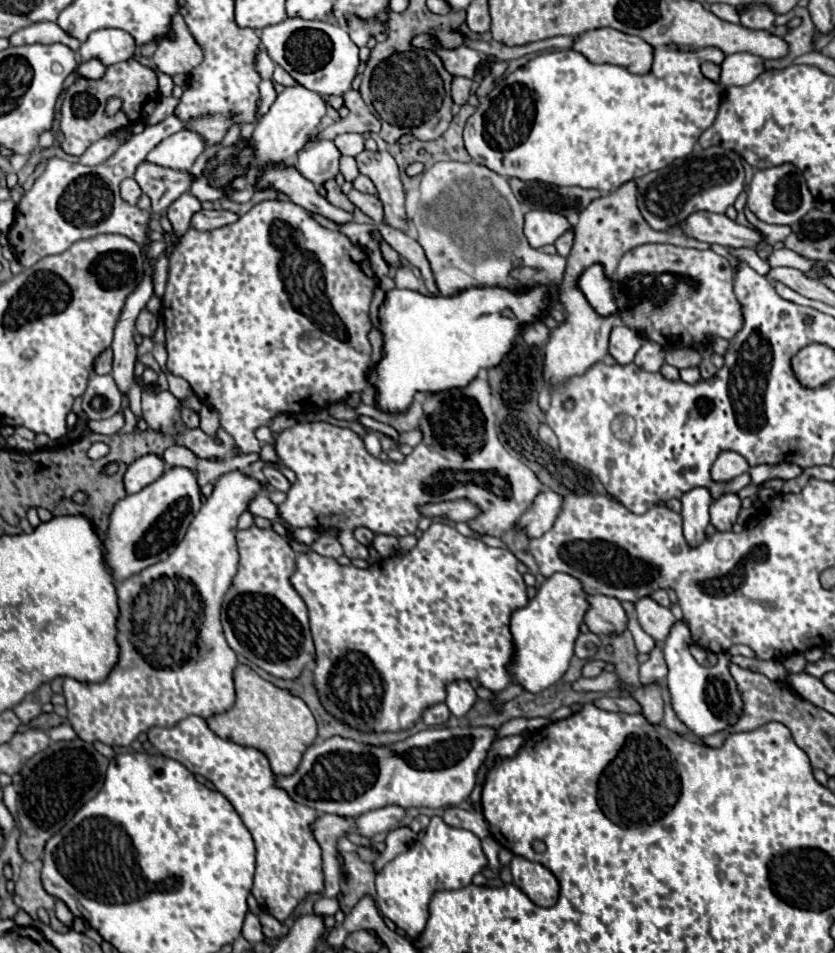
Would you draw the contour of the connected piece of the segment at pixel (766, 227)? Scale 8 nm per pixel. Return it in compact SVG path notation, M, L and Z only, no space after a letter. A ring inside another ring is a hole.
M745 208L743 212L745 212L747 220L749 220L759 232L765 232L765 236L769 236L769 244L771 244L771 246L777 244L777 242L783 242L783 240L791 234L791 226L773 226L773 224L765 224L765 222L761 222L749 208Z

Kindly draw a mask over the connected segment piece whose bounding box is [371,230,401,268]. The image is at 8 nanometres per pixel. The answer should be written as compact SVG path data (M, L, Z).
M373 230L373 232L371 232L371 240L379 246L379 250L381 250L381 254L383 254L383 260L385 260L389 266L393 266L393 268L399 268L399 266L401 266L399 254L381 238L379 230Z

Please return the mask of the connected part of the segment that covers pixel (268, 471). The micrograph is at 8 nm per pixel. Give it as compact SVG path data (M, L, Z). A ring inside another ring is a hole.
M265 468L265 470L263 470L263 476L265 476L267 484L269 484L271 488L275 488L275 490L287 492L287 490L291 488L291 482L287 482L285 476L283 476L279 470L275 470L275 468Z

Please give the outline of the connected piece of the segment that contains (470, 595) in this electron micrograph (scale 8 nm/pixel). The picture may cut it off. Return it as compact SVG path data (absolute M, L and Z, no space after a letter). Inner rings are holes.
M433 522L423 536L419 538L417 546L403 554L395 556L395 560L385 560L381 564L373 564L371 568L355 568L355 566L341 566L337 560L319 556L313 550L307 550L307 554L299 554L295 560L295 574L289 578L291 586L297 590L297 594L303 598L303 602L309 608L309 620L311 620L311 634L317 648L317 666L315 666L315 684L321 696L321 702L333 716L345 720L349 726L361 728L361 730L375 730L375 732L397 732L401 728L411 728L415 720L421 718L421 712L429 704L437 704L445 700L445 684L449 680L476 680L483 688L491 692L501 692L511 684L511 676L507 672L507 664L513 658L513 642L509 632L509 618L515 610L527 606L527 586L523 582L523 576L517 572L517 558L513 552L503 548L491 548L479 538L467 538L459 534L453 526L443 522Z

